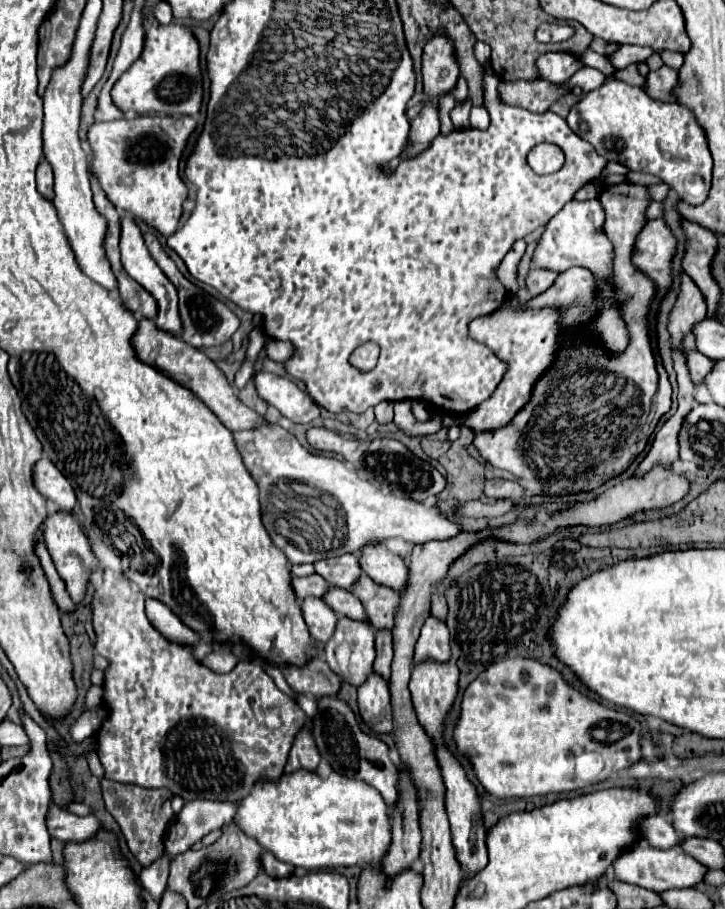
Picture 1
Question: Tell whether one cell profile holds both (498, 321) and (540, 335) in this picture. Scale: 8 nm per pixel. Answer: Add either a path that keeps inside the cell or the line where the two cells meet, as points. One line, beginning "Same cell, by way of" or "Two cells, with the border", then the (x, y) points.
Same cell, by way of (534, 327)

